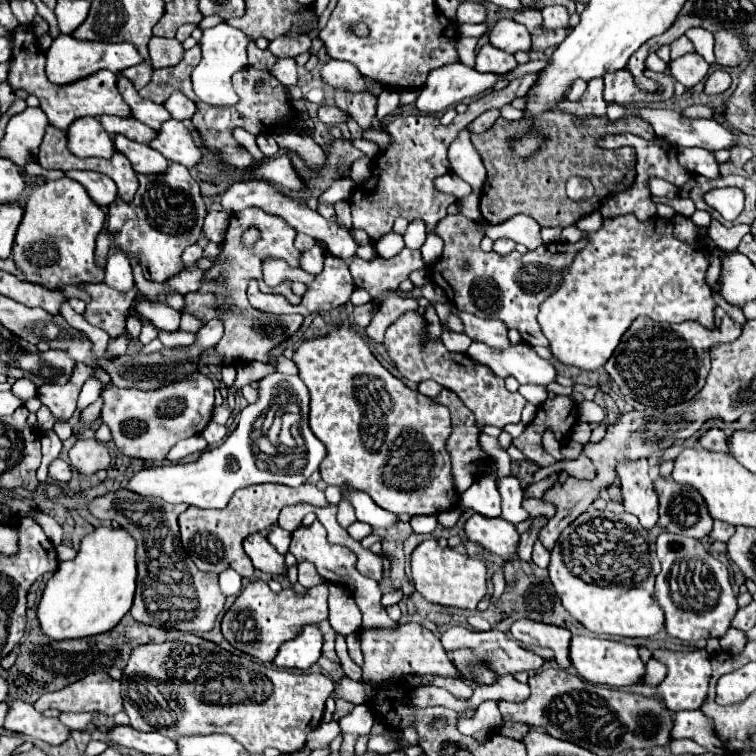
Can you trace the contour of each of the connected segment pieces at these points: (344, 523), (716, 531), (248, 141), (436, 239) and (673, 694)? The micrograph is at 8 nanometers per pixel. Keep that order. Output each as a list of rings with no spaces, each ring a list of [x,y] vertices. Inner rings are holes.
[[[344,500],[338,504],[338,522],[342,528],[348,528],[352,522],[356,522],[356,518],[352,514],[352,504],[348,504]]]
[[[714,520],[714,528],[712,528],[710,538],[718,540],[718,542],[728,542],[734,532],[736,532],[734,526],[730,526],[730,524],[726,524],[726,522],[720,522],[720,520]]]
[[[234,130],[234,138],[238,140],[240,146],[246,148],[255,161],[259,162],[264,158],[264,154],[259,149],[256,143],[256,138],[254,138],[252,134],[248,134],[246,130]]]
[[[428,234],[426,242],[424,242],[424,246],[422,246],[422,258],[426,260],[426,264],[432,264],[432,262],[436,262],[436,258],[440,258],[442,244],[444,244],[444,242],[440,240],[440,236]]]
[[[654,650],[652,656],[662,660],[668,666],[666,680],[658,686],[658,692],[662,694],[664,704],[674,712],[698,710],[704,704],[704,700],[708,698],[708,680],[712,674],[710,654],[706,650],[692,650],[692,652],[668,652],[668,650],[660,652],[660,650]]]

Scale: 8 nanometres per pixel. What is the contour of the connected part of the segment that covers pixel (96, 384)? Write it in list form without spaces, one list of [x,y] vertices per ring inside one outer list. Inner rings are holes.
[[[90,376],[90,380],[84,384],[84,388],[82,388],[82,392],[80,392],[78,408],[84,410],[86,406],[90,406],[90,404],[100,396],[100,390],[102,390],[100,380],[96,380],[96,376]]]

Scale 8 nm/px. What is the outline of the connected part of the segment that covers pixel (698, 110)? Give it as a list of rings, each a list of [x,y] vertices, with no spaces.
[[[693,105],[683,111],[683,115],[688,118],[712,118],[714,110],[710,106]]]

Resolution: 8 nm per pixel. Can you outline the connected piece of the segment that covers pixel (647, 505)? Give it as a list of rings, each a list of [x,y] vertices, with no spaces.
[[[646,458],[636,462],[620,462],[616,474],[622,480],[624,510],[634,514],[646,530],[652,530],[658,522],[658,496],[648,474]]]

